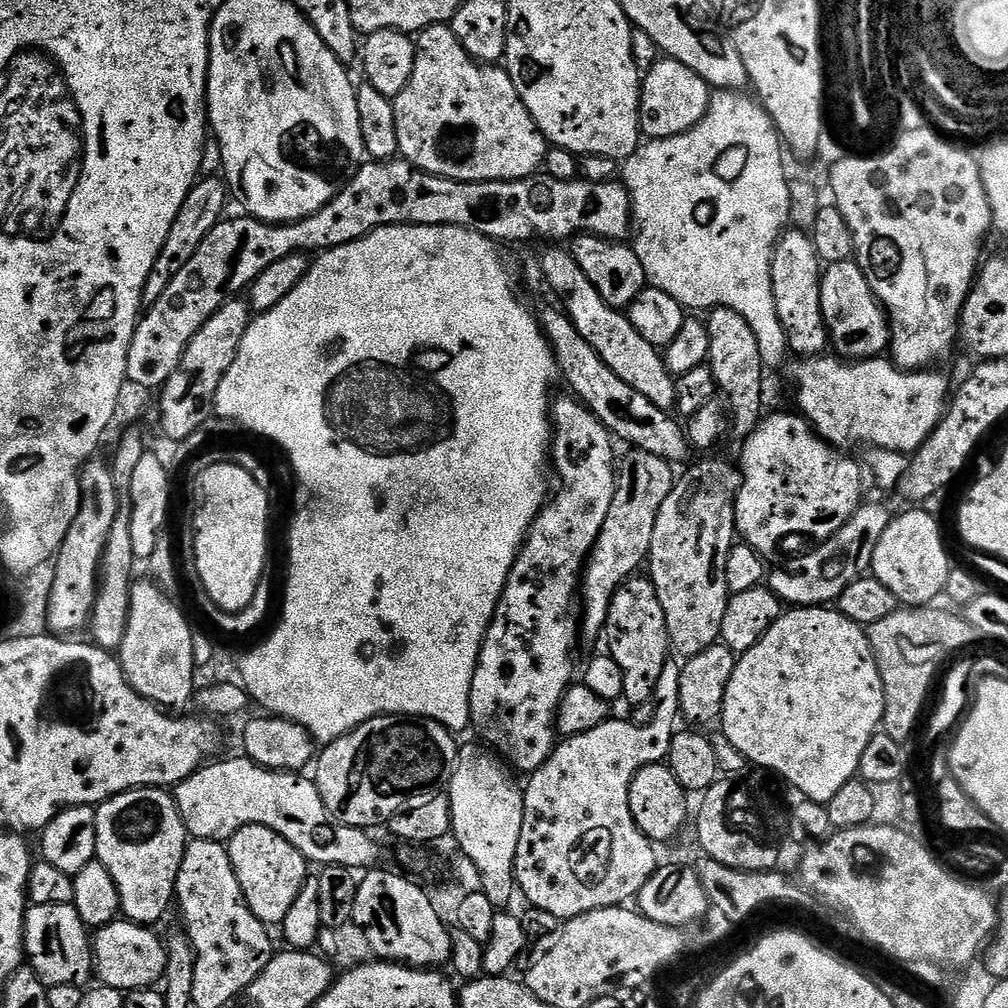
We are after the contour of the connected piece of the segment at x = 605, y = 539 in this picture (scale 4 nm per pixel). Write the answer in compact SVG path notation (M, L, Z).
M633 451L632 465L628 473L619 477L614 502L610 502L610 510L606 520L602 522L602 530L594 542L592 552L588 555L582 573L582 583L578 589L579 599L584 600L584 621L579 621L578 628L584 631L588 640L600 640L606 618L610 614L610 602L625 580L632 579L645 567L650 554L650 538L654 536L654 522L658 520L658 510L662 510L662 502L675 486L678 476L673 465L667 460L658 458L649 452Z

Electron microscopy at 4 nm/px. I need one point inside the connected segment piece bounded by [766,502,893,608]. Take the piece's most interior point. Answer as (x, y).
(813, 579)

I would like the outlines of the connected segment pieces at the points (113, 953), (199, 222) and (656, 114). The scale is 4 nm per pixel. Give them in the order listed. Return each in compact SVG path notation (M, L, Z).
M117 918L105 928L97 928L92 941L94 972L99 983L106 988L116 988L119 992L129 993L137 988L151 988L164 975L167 966L165 941L155 936L151 927L133 924L132 921Z
M208 174L197 179L190 194L186 194L186 202L182 202L182 210L178 210L178 218L174 218L174 222L170 226L170 234L166 234L166 242L154 262L154 270L150 270L150 278L146 278L142 305L151 306L154 302L158 302L158 298L162 298L162 294L165 292L166 286L170 286L174 274L178 274L178 270L182 270L182 266L186 266L186 262L190 262L190 258L194 258L194 254L198 250L198 246L202 246L206 234L210 234L210 230L214 230L214 226L225 219L224 207L228 204L228 196L230 197L230 189L219 175Z
M667 58L657 60L649 72L643 73L640 82L641 133L648 140L665 140L671 136L690 131L694 126L698 126L698 122L702 122L702 118L708 112L713 95L713 89L709 88L708 83L701 76L694 74L694 70L690 70L690 66L682 66L682 62Z

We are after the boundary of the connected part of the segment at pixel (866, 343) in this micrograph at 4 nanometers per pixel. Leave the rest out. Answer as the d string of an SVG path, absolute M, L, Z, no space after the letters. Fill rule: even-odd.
M855 259L846 262L834 262L823 269L820 278L820 293L822 294L822 318L828 331L828 338L835 355L840 358L857 360L875 360L883 357L890 348L890 325L888 315L880 301L876 299L874 290L870 290L870 282L856 265Z

